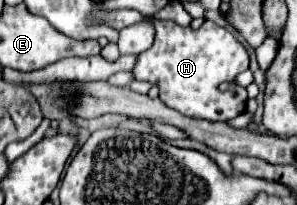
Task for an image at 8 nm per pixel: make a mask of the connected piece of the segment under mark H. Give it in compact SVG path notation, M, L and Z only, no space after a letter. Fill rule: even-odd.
M149 18L155 24L155 42L149 50L145 50L143 54L139 54L139 60L135 64L133 76L135 80L147 80L151 84L159 86L159 100L169 106L175 108L177 112L191 116L191 118L203 118L203 120L211 120L211 122L227 122L239 114L245 112L245 104L247 104L247 90L235 84L237 74L241 74L243 70L249 68L249 54L245 50L245 46L227 30L221 28L213 22L205 22L199 30L193 28L183 28L171 20L155 20ZM221 82L229 82L229 88L225 92L221 92L217 86Z

